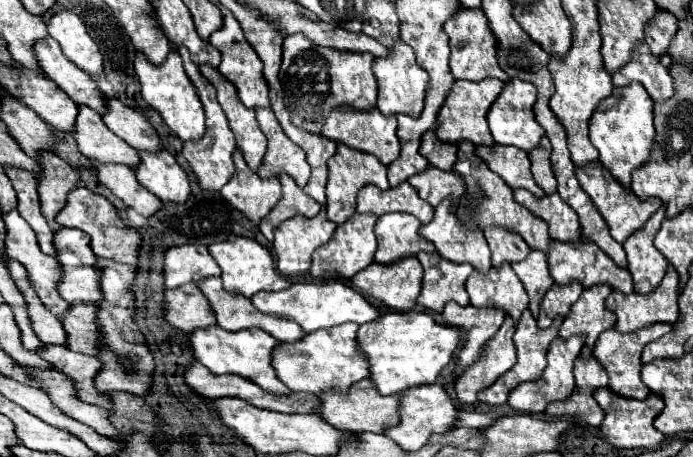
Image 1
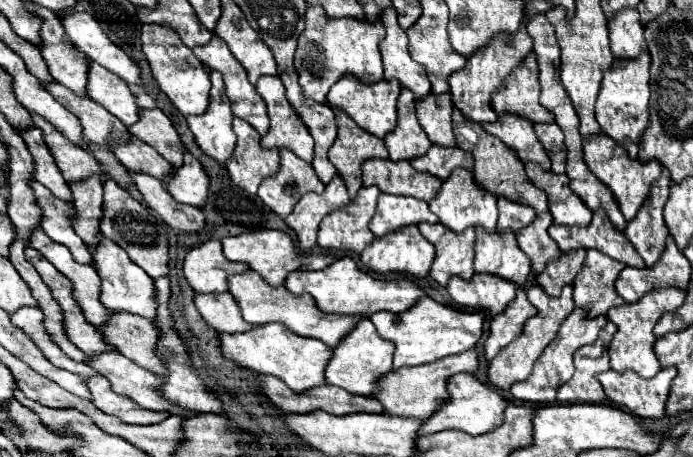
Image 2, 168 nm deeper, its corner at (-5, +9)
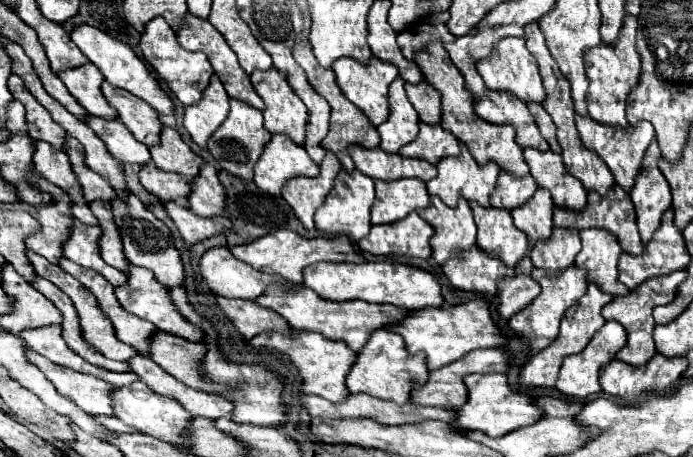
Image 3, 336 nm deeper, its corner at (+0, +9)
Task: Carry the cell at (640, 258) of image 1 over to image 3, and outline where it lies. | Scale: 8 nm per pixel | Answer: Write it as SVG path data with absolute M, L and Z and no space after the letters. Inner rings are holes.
M656 140L648 146L646 158L642 164L642 172L636 176L636 184L630 192L634 210L636 210L636 224L642 242L650 242L654 232L660 226L662 214L666 208L670 208L672 196L670 196L670 186L662 172L658 170L658 160L662 158L660 148Z

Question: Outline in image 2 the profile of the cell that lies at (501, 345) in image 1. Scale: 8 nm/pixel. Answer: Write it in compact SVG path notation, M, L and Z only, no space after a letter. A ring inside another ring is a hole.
M523 288L517 290L517 298L507 304L507 308L491 320L491 334L485 342L485 358L491 362L503 346L515 340L521 334L527 318L535 316L535 306L527 300L527 292Z

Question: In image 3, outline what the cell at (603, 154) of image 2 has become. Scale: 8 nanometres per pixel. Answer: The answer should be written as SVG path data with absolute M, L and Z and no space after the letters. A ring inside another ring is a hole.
M576 116L576 128L578 128L582 144L588 150L592 150L594 154L598 154L610 168L616 184L622 186L626 192L630 192L634 186L634 178L642 170L642 160L644 160L646 148L654 140L654 128L650 126L650 122L638 122L636 126L620 128L620 126L604 126L604 124L594 122L592 118Z

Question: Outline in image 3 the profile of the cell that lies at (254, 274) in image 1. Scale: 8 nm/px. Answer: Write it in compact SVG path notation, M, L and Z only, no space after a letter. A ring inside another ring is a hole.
M276 230L274 234L266 234L262 238L256 238L248 244L238 244L228 248L238 260L248 262L256 270L282 276L288 282L300 284L302 282L302 270L316 262L364 262L364 256L354 250L352 242L346 236L336 238L302 238L296 232L290 230Z

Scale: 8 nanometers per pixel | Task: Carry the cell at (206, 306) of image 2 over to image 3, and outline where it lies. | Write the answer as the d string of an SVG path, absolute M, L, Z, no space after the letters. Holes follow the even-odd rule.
M216 298L220 310L224 316L234 324L234 328L244 338L254 338L268 330L278 330L282 334L292 334L294 330L288 328L284 318L274 314L272 310L266 310L250 300L228 300L228 298Z

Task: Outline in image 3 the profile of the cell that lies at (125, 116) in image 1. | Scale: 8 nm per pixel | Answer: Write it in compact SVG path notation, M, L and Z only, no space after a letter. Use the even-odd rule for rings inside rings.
M164 126L160 132L160 144L150 146L152 162L164 172L176 172L180 176L194 178L202 166L202 158L196 156L180 138L176 128Z

